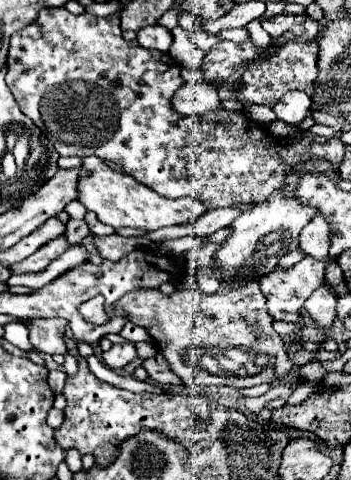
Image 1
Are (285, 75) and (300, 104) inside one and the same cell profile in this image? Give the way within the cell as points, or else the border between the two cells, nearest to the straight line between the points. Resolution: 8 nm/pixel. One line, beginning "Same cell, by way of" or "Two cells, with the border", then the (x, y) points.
Two cells, with the border (273, 108), (274, 105), (276, 105), (276, 103), (286, 93), (292, 92), (293, 90), (301, 90), (301, 92), (307, 93), (311, 98)

